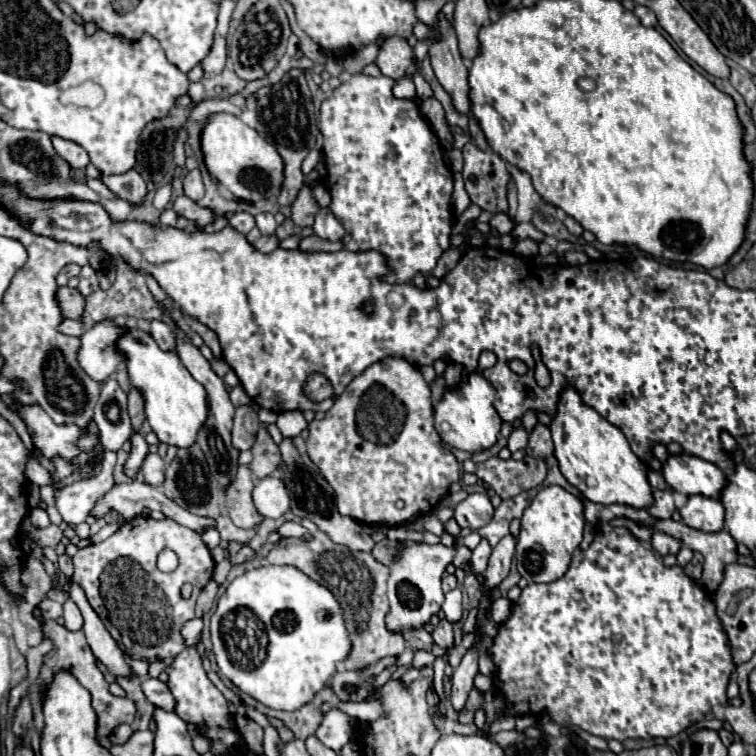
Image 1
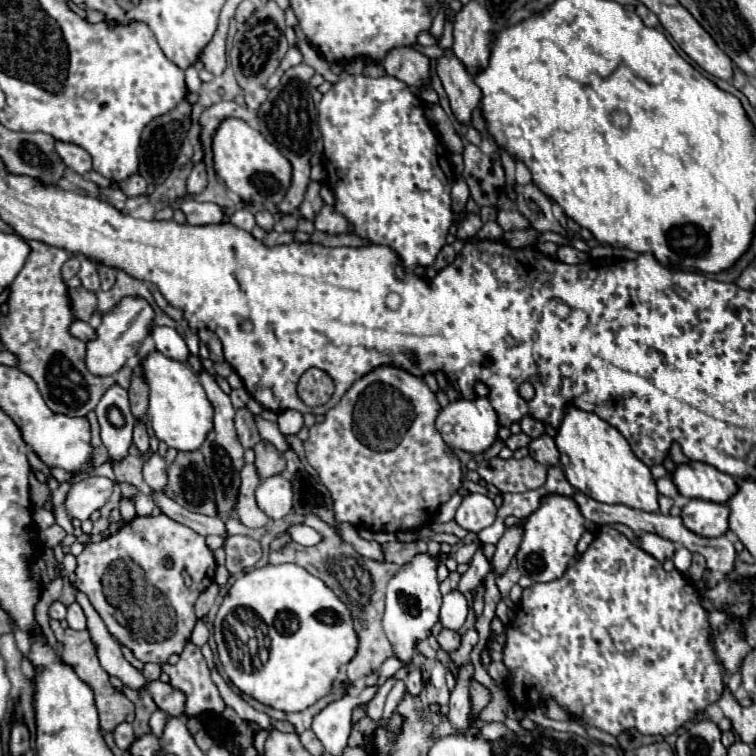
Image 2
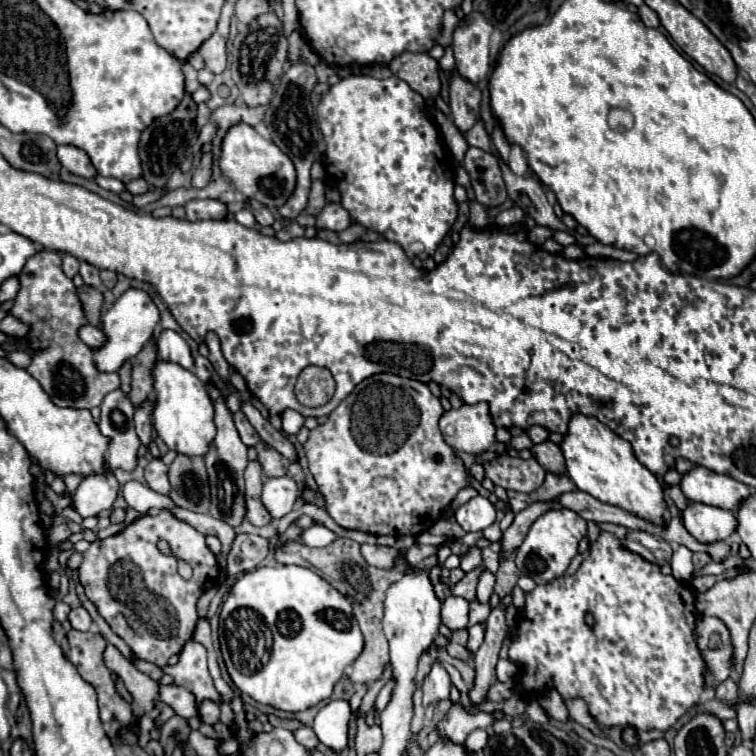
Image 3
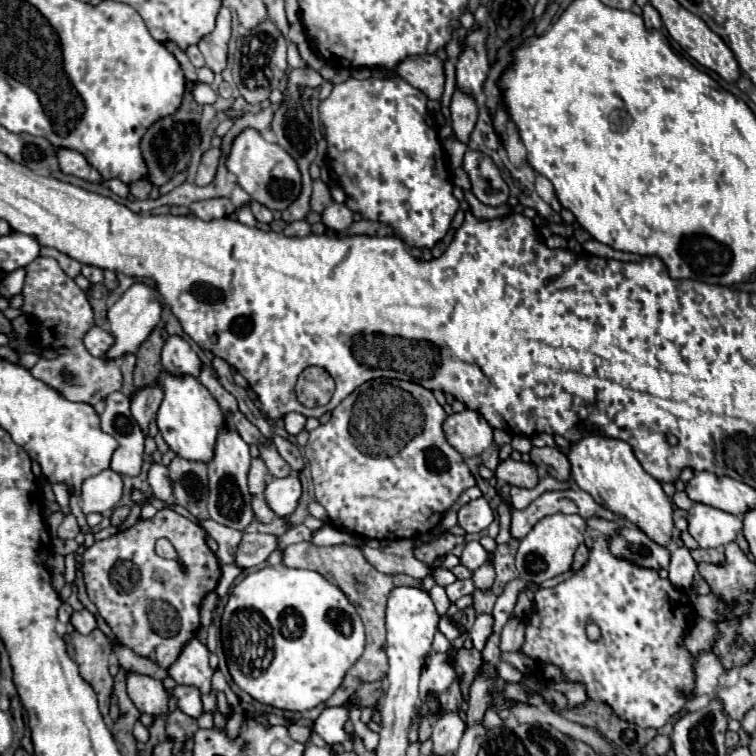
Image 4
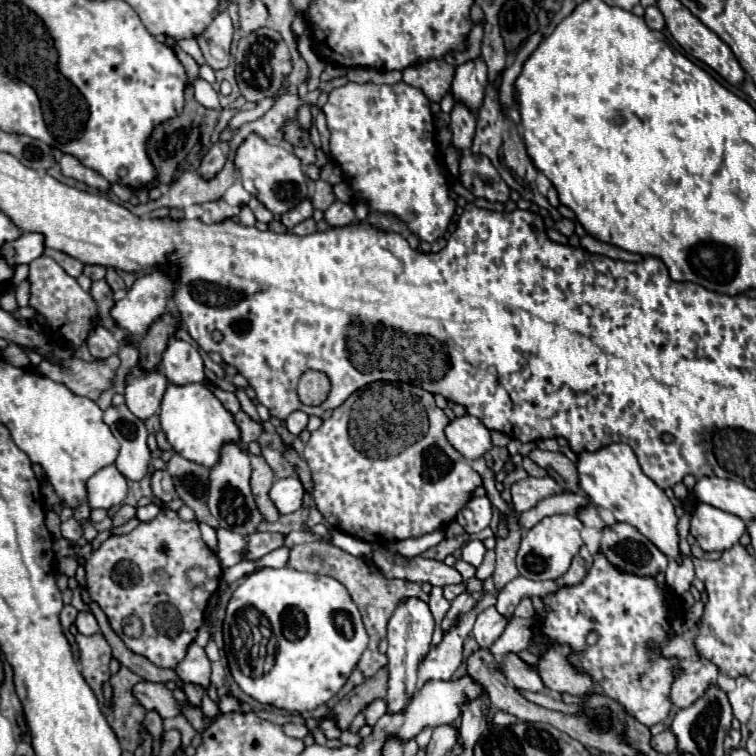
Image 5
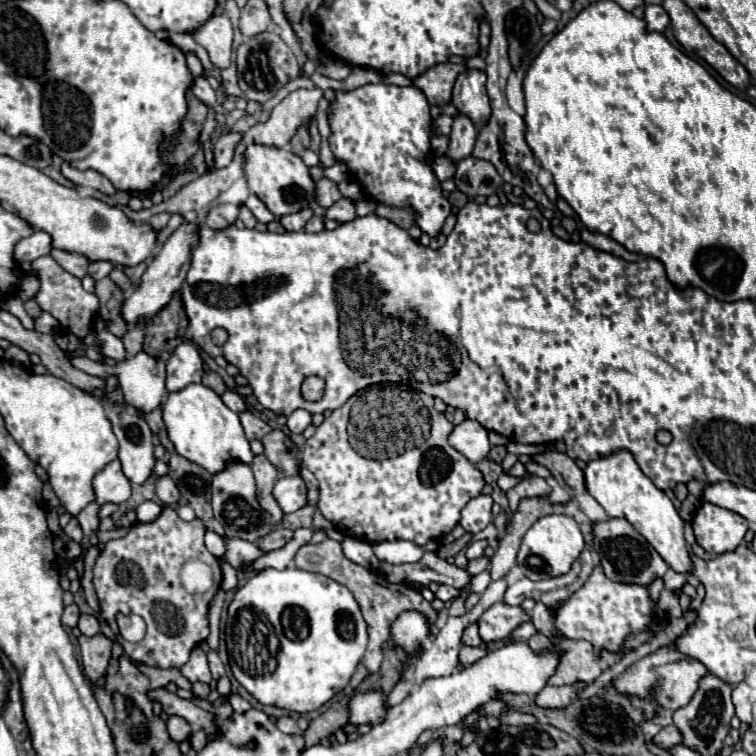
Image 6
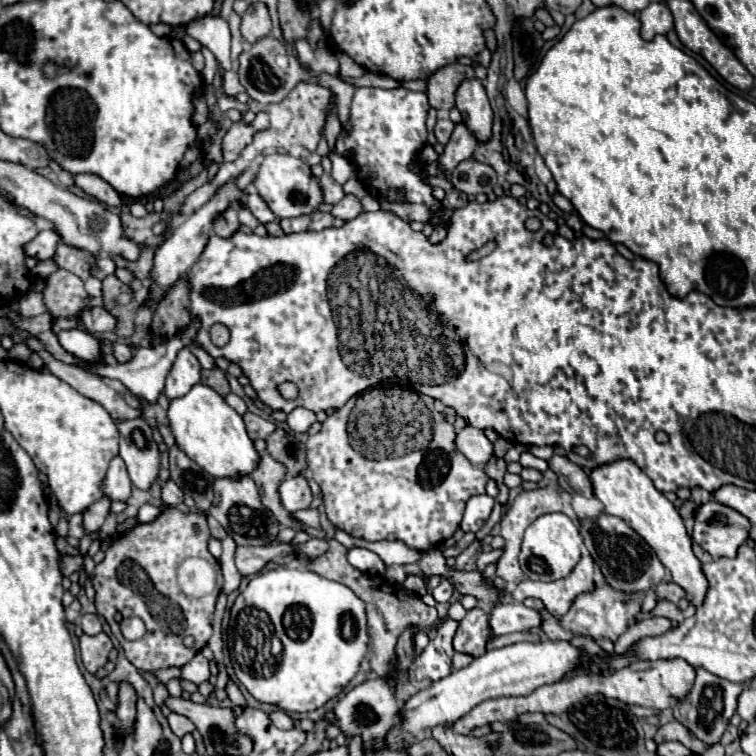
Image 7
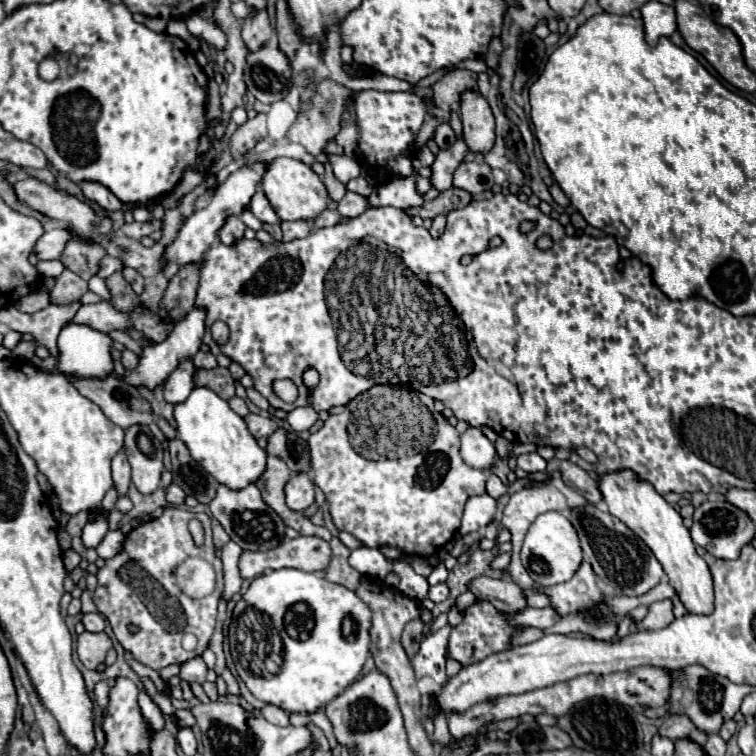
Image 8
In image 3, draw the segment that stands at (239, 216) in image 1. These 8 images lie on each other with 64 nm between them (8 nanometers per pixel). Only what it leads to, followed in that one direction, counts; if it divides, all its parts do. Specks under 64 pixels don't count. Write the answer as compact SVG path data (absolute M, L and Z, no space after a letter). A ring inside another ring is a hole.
M242 208L242 210L238 210L238 212L234 214L234 220L236 220L236 222L240 222L242 226L246 226L246 228L254 228L254 224L256 224L256 220L254 220L254 214L252 214L248 208Z

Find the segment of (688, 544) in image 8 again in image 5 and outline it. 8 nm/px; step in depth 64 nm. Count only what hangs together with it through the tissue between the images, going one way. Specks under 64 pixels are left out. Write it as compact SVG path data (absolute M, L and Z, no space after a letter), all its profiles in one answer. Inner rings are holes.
M608 444L604 448L598 448L596 452L584 450L578 454L576 468L578 484L588 494L592 504L610 510L618 522L632 524L668 558L678 560L678 516L674 512L674 504L664 494L664 490L658 488L656 482L642 472L636 454L632 452L632 448L628 448L628 444Z

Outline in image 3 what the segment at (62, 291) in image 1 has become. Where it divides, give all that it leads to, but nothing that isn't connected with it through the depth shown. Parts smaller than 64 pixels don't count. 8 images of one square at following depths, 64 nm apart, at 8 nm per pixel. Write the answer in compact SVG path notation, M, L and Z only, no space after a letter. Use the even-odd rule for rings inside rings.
M82 286L76 290L80 302L82 302L82 308L84 308L84 314L86 314L86 320L90 324L98 324L100 320L100 310L102 310L102 292L96 290L96 288L90 288L90 286Z

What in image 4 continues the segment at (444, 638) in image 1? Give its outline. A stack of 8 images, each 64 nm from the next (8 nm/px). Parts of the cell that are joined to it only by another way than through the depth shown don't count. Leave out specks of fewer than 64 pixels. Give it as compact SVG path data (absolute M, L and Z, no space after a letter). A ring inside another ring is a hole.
M462 646L462 648L454 648L454 650L452 650L452 656L454 656L458 668L464 672L464 678L462 678L460 688L462 688L462 694L466 696L466 694L468 694L468 686L472 684L472 680L474 680L478 668L480 668L480 664L482 664L482 656L480 656L478 650L474 650L474 648L464 648L464 646Z

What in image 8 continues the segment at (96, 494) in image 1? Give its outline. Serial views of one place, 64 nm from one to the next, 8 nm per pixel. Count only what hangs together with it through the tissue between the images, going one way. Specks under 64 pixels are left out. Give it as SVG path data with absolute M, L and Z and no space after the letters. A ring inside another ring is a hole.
M118 452L112 460L112 480L118 496L126 496L130 486L130 466L124 452Z

